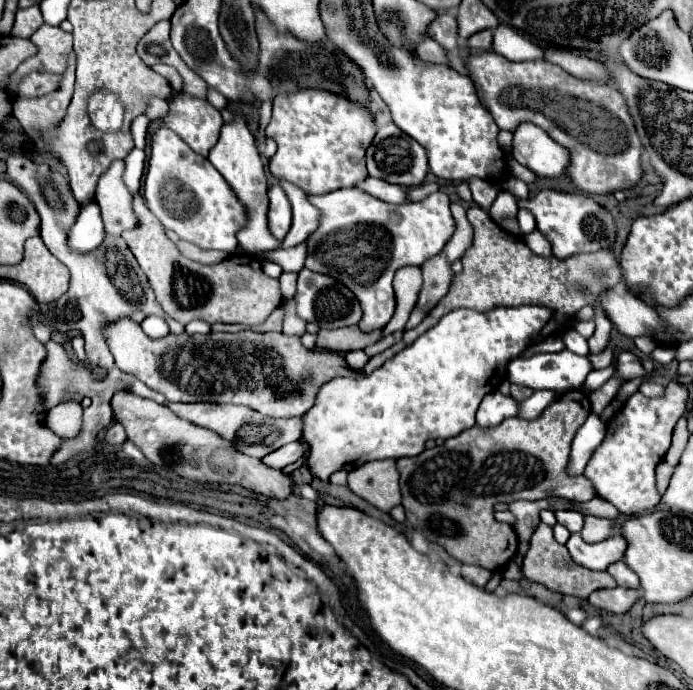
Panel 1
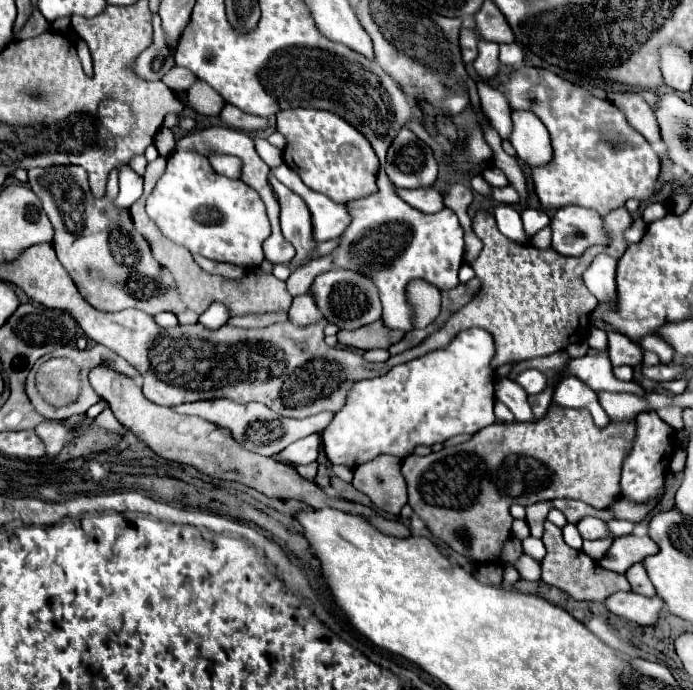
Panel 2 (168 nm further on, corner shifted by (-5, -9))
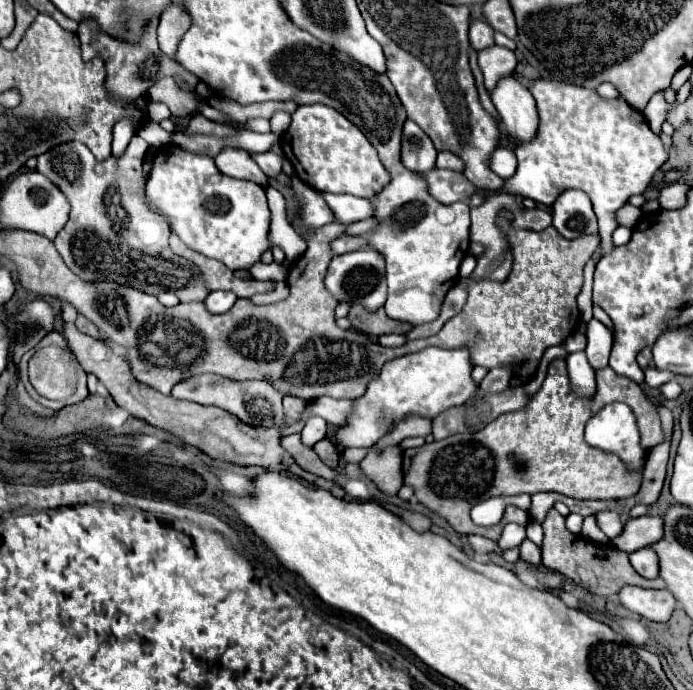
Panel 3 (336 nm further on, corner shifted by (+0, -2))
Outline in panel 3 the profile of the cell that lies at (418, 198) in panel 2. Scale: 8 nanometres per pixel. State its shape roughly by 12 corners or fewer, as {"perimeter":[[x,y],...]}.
{"perimeter":[[453,170],[425,174],[429,194],[443,204],[467,200],[475,186]]}

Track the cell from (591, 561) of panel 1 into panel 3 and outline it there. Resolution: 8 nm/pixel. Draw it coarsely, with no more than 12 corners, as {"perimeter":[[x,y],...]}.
{"perimeter":[[661,516],[625,522],[611,540],[621,552],[635,552],[661,538]]}

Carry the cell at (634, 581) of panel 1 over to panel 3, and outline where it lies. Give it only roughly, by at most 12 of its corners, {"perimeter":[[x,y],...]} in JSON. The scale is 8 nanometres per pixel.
{"perimeter":[[651,548],[629,554],[629,562],[643,578],[657,578],[657,554]]}

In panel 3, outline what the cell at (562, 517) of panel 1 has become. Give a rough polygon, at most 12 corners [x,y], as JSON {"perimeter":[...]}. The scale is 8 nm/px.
{"perimeter":[[605,510],[597,518],[609,540],[623,530],[617,512]]}

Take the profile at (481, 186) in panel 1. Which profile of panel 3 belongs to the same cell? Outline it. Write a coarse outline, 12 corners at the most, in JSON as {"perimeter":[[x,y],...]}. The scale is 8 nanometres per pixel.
{"perimeter":[[437,154],[435,166],[463,172],[465,164],[455,154]]}

